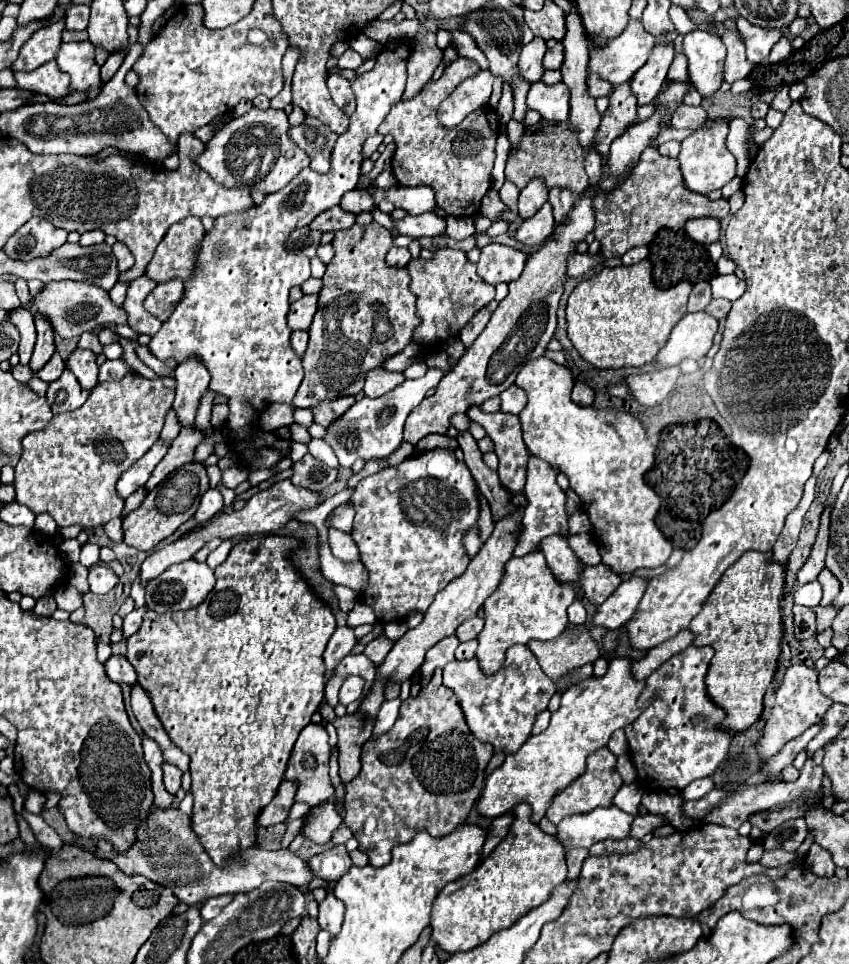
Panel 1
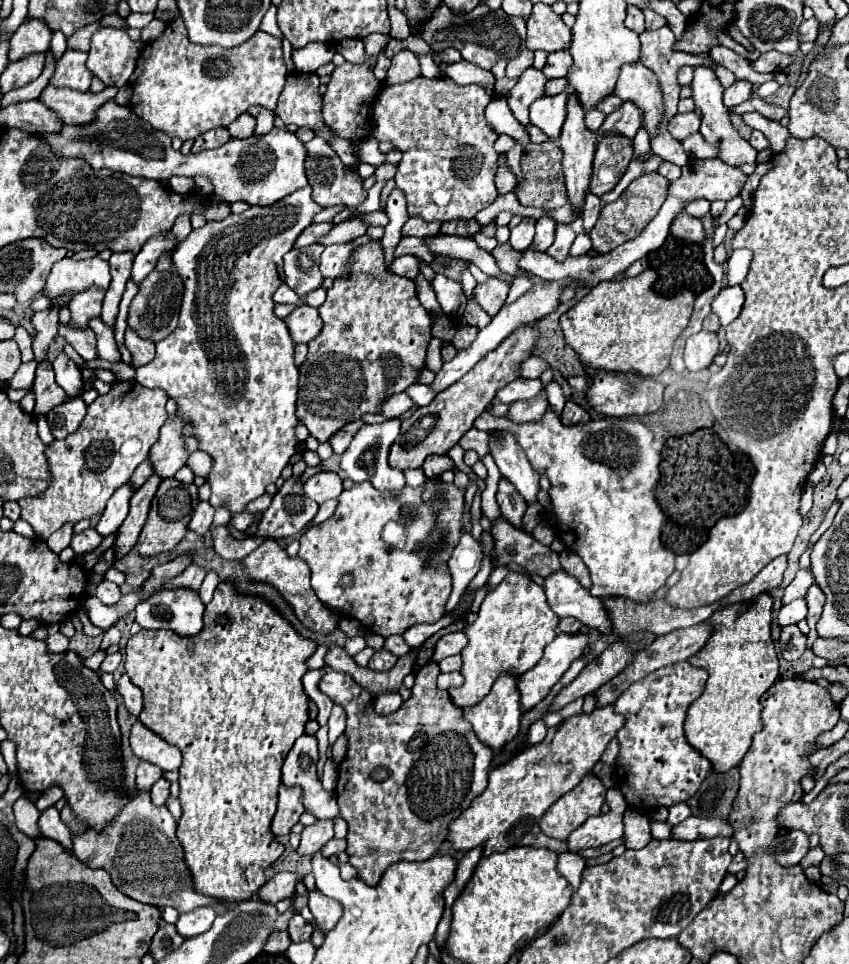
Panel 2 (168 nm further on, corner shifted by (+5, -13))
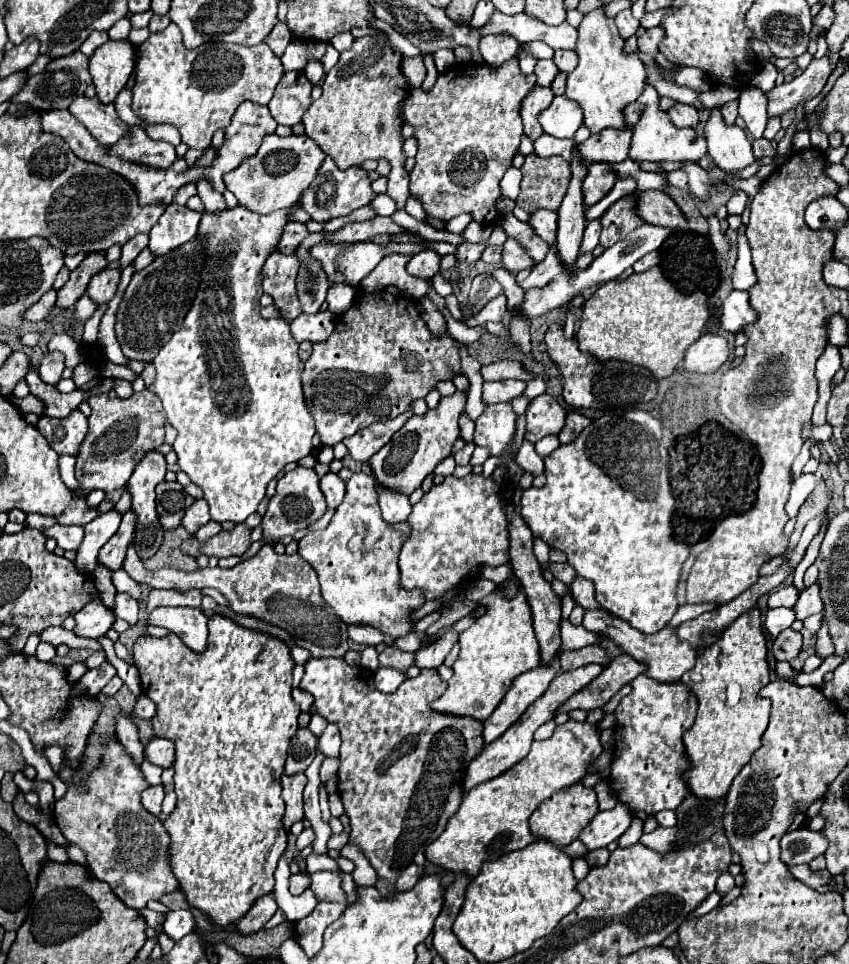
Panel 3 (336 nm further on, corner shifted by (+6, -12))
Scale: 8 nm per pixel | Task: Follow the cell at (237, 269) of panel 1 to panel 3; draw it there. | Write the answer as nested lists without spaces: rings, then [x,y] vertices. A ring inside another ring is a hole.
[[[236,206],[232,210],[226,210],[226,214],[204,214],[200,228],[198,228],[198,236],[206,242],[206,270],[202,270],[202,286],[196,294],[194,306],[190,308],[182,328],[172,336],[170,342],[166,342],[162,346],[162,350],[158,352],[158,356],[154,358],[154,368],[156,368],[156,380],[154,386],[150,386],[150,392],[158,394],[158,398],[164,404],[168,422],[178,430],[178,438],[172,444],[174,452],[178,454],[178,466],[182,472],[188,474],[188,478],[202,488],[204,492],[204,500],[210,506],[210,516],[216,522],[244,522],[250,514],[256,512],[260,500],[266,494],[266,486],[272,478],[276,478],[276,474],[290,462],[298,462],[300,458],[308,456],[312,452],[312,436],[316,434],[314,428],[314,418],[306,408],[306,400],[302,394],[302,384],[300,384],[300,374],[304,370],[304,362],[298,358],[298,342],[292,338],[290,334],[290,324],[282,318],[270,318],[264,320],[260,316],[260,296],[262,296],[262,262],[266,262],[266,254],[270,254],[270,250],[276,250],[278,244],[278,234],[282,234],[282,226],[288,222],[288,214],[292,214],[294,210],[280,210],[280,212],[272,212],[272,214],[256,214],[250,212],[244,206]]]

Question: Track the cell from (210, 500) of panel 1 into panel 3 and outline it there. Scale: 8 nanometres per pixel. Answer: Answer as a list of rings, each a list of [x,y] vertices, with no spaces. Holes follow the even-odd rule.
[[[196,500],[190,510],[184,512],[184,518],[182,518],[182,526],[190,532],[190,534],[196,534],[200,530],[200,526],[204,526],[206,522],[210,520],[210,514],[208,514],[208,506],[204,500]]]

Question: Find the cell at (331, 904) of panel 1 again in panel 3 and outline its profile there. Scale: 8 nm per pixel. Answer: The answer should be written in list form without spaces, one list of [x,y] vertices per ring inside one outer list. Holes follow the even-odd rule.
[[[316,872],[312,874],[312,886],[310,886],[318,900],[326,900],[326,902],[342,902],[346,904],[346,894],[340,888],[340,872]]]

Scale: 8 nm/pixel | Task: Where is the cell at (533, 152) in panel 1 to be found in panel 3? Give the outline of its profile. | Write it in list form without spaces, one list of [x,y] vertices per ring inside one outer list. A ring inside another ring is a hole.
[[[530,154],[522,166],[522,190],[516,204],[528,214],[540,208],[558,210],[570,178],[570,164],[562,162],[562,158],[538,158]]]

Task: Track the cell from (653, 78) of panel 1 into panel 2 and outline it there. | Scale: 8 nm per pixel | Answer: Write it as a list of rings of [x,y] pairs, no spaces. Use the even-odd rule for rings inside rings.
[[[623,101],[617,111],[607,115],[599,133],[621,133],[625,137],[635,137],[637,129],[643,123],[643,111],[633,101]]]

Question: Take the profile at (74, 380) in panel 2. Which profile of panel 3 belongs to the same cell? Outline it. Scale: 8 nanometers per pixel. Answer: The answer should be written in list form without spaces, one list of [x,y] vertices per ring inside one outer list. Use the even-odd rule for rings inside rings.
[[[48,352],[48,354],[44,354],[44,358],[40,362],[38,374],[40,374],[42,382],[56,384],[62,376],[62,370],[64,370],[64,354],[62,352]]]

